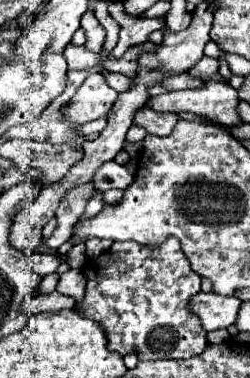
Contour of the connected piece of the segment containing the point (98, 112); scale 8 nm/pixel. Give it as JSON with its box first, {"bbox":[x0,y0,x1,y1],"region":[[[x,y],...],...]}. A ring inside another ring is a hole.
{"bbox":[62,74,118,124],"region":[[[90,74],[72,96],[70,104],[62,108],[62,116],[70,124],[86,124],[90,120],[106,118],[118,92],[112,90],[102,74]]]}

